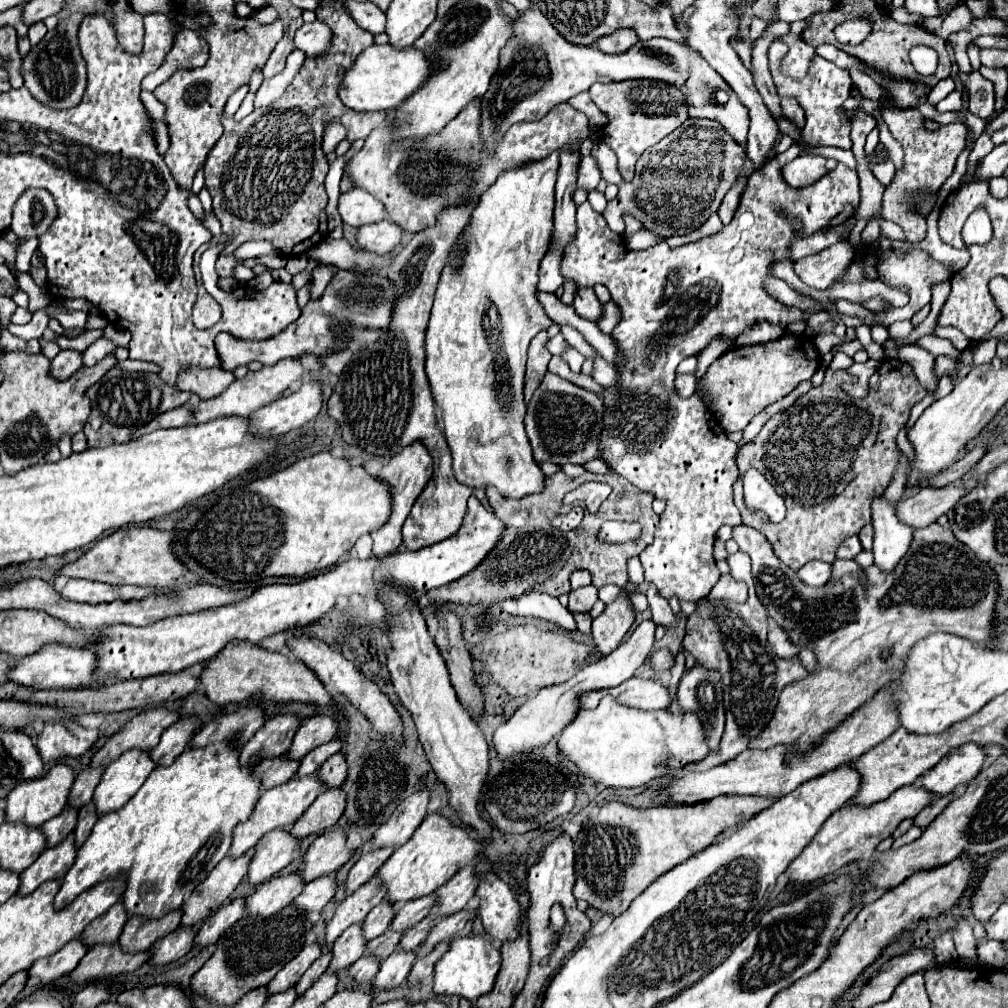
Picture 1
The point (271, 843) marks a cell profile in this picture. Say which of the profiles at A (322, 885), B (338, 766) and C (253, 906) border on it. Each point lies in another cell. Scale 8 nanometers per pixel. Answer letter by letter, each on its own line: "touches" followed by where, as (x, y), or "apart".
A: apart
B: apart
C: touches (266, 881)

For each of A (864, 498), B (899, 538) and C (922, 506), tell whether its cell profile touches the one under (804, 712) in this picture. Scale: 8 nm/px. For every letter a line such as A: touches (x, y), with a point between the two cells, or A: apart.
A: touches (773, 551)
B: touches (899, 560)
C: touches (925, 526)

